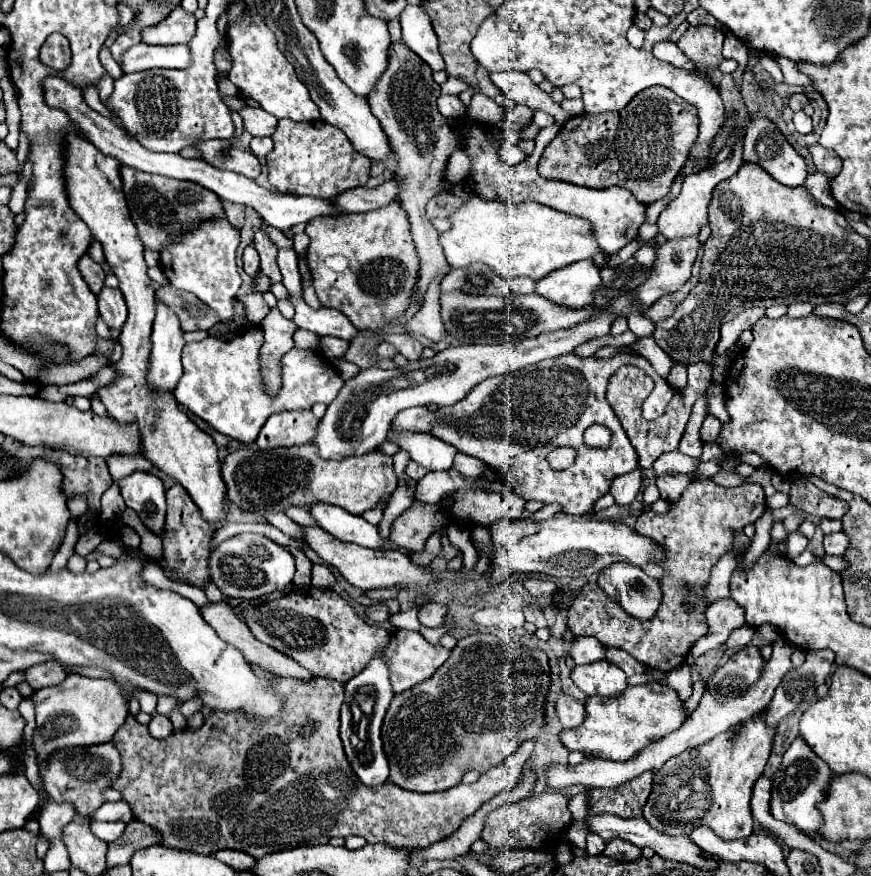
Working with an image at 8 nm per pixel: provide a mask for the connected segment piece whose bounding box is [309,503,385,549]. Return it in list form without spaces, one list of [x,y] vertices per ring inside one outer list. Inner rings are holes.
[[[313,503],[309,507],[309,515],[323,531],[331,533],[341,541],[349,541],[369,549],[377,549],[377,545],[385,543],[375,525],[367,523],[361,515],[353,515],[337,505]]]

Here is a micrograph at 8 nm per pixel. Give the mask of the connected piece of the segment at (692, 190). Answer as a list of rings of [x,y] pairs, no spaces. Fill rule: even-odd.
[[[743,127],[737,129],[737,135],[735,135],[735,143],[733,143],[733,153],[723,161],[723,163],[717,163],[717,165],[711,165],[709,169],[697,173],[697,175],[687,175],[685,177],[685,183],[683,183],[683,189],[681,189],[681,195],[677,199],[673,199],[659,215],[659,221],[657,221],[657,227],[659,231],[665,235],[665,237],[683,237],[683,235],[699,235],[699,229],[707,223],[707,207],[709,207],[709,201],[711,201],[711,189],[725,181],[727,177],[731,177],[731,173],[735,173],[739,169],[739,163],[743,163]]]

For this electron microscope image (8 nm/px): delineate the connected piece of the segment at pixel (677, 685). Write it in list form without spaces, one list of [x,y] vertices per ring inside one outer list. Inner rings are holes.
[[[681,665],[677,669],[673,669],[673,673],[667,673],[667,685],[677,691],[677,695],[681,695],[681,699],[689,699],[691,697],[691,671],[689,665]]]

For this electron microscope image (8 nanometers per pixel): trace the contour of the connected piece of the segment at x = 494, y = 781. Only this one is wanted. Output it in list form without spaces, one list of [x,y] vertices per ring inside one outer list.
[[[251,665],[251,669],[285,699],[279,715],[267,719],[247,719],[245,713],[237,711],[211,711],[199,729],[187,727],[183,731],[173,731],[165,739],[151,737],[147,725],[139,725],[135,717],[129,715],[113,737],[123,763],[123,771],[113,787],[119,789],[123,799],[131,805],[135,819],[157,827],[157,831],[163,835],[161,845],[165,847],[185,849],[201,855],[211,855],[219,849],[237,849],[249,853],[251,857],[261,857],[295,847],[325,845],[331,837],[359,835],[367,843],[385,843],[389,847],[393,845],[393,849],[423,849],[453,835],[459,825],[483,803],[501,791],[511,789],[511,781],[519,779],[521,769],[535,747],[529,739],[503,763],[481,773],[479,781],[471,785],[459,783],[441,793],[413,793],[393,783],[367,787],[357,781],[357,775],[353,773],[339,739],[343,683],[321,677],[279,677],[259,665]]]

